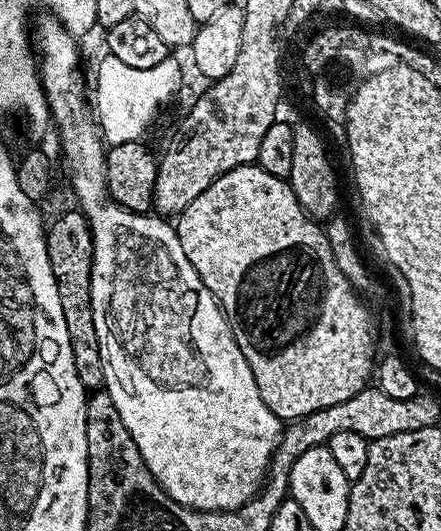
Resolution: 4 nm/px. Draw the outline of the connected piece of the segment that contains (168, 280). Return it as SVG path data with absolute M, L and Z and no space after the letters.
M55 18L44 20L36 28L36 36L34 32L34 52L38 57L40 80L44 86L44 93L47 96L47 111L52 114L52 120L56 123L56 128L60 131L60 144L64 147L64 164L68 167L68 172L72 175L72 192L76 195L79 211L83 212L85 219L88 220L88 226L92 231L92 277L90 278L90 298L92 299L92 321L94 322L94 330L98 334L98 346L102 354L102 370L104 371L104 388L110 394L110 398L114 402L114 406L118 410L118 414L122 414L122 422L126 426L126 430L130 430L130 438L134 438L134 442L138 446L138 450L142 454L142 458L146 462L146 466L150 470L150 474L154 474L154 478L164 487L164 493L170 498L174 498L174 502L178 502L182 506L186 506L190 510L197 512L229 512L238 506L242 506L246 502L250 502L263 489L265 480L268 479L268 468L272 465L272 455L276 453L276 446L280 441L282 431L282 421L274 414L274 410L270 410L270 406L266 406L266 402L262 402L262 394L258 394L258 382L254 382L254 374L250 370L250 362L246 362L246 358L242 354L242 350L238 350L238 342L234 342L234 334L230 330L228 320L224 316L220 304L210 294L210 290L202 282L202 278L198 278L198 274L194 270L194 266L190 266L190 258L186 258L186 253L182 250L182 242L178 242L178 234L175 227L167 219L161 218L156 214L145 214L142 212L130 212L126 208L121 208L119 204L110 202L108 188L104 182L104 157L106 155L106 145L100 135L100 129L97 121L94 119L93 113L90 111L90 104L84 101L84 76L80 73L80 52L76 49L78 44L77 37L71 35L67 29L60 24L60 21Z

